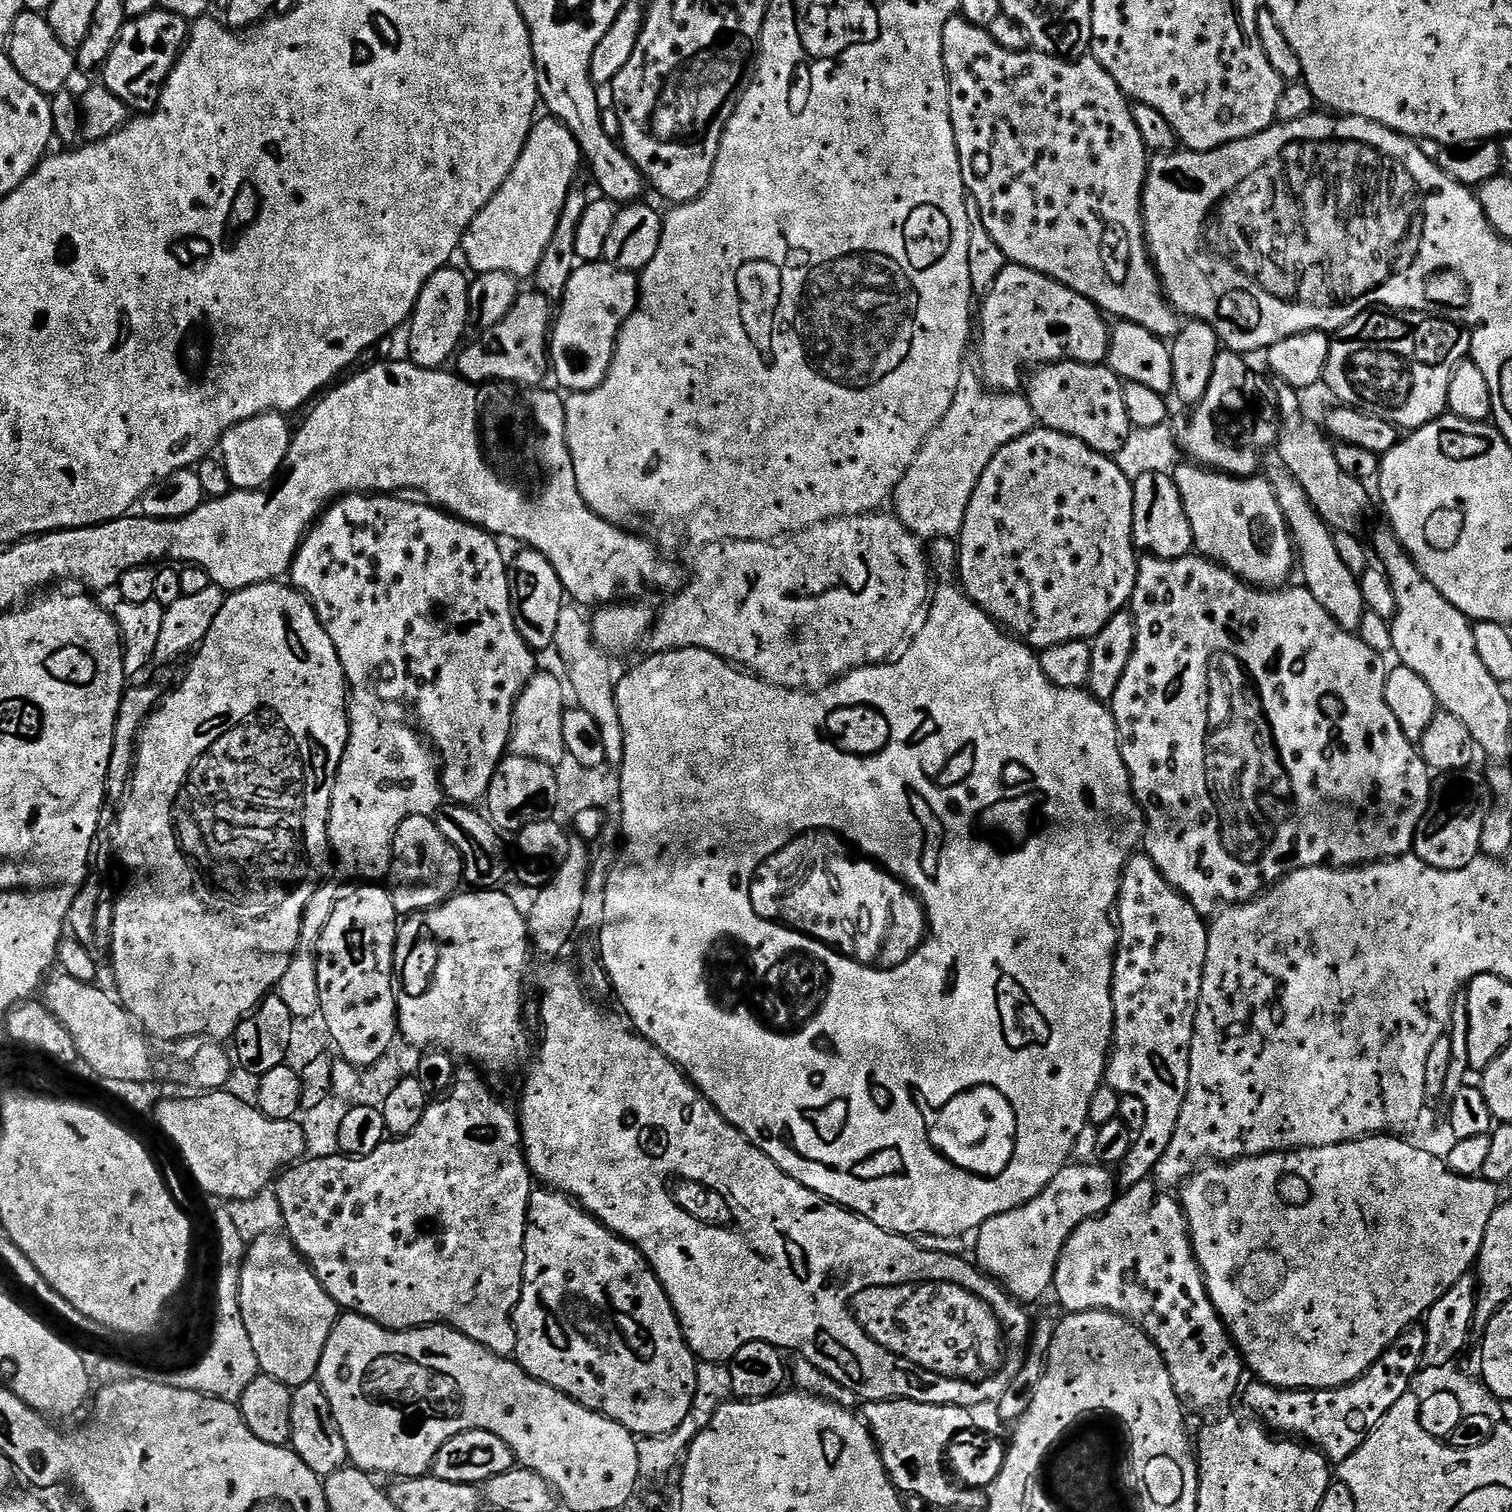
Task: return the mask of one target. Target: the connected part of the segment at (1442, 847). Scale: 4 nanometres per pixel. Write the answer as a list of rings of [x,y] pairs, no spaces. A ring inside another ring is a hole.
[[[1452,774],[1447,777],[1444,785],[1437,787],[1432,793],[1432,804],[1428,807],[1428,813],[1422,818],[1422,822],[1416,831],[1416,843],[1414,856],[1421,865],[1435,870],[1437,873],[1457,872],[1470,862],[1474,862],[1476,856],[1481,855],[1480,843],[1482,842],[1482,822],[1486,822],[1488,805],[1492,802],[1492,794],[1488,791],[1488,781],[1483,775]]]

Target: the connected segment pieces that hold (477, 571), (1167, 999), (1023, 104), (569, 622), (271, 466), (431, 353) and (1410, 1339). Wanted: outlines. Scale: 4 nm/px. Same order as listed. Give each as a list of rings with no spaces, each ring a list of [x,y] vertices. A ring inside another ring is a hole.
[[[353,494],[337,500],[313,524],[312,529],[301,542],[292,563],[290,583],[299,592],[303,592],[305,598],[314,606],[318,614],[318,622],[322,622],[326,634],[330,634],[330,642],[334,642],[334,650],[338,650],[344,678],[349,685],[353,689],[364,688],[376,680],[376,692],[384,700],[396,700],[399,696],[409,696],[412,699],[412,708],[416,711],[416,720],[420,723],[419,731],[438,753],[440,786],[444,789],[445,797],[454,804],[476,806],[479,805],[479,800],[481,803],[487,797],[490,778],[494,778],[494,770],[509,751],[516,699],[520,697],[522,690],[530,683],[533,676],[537,675],[538,656],[524,641],[522,634],[518,634],[518,626],[514,626],[508,581],[510,564],[506,556],[504,560],[504,552],[500,549],[501,541],[486,530],[467,524],[442,508],[427,502],[415,504],[412,500],[415,499],[401,498],[396,494]]]
[[[1134,854],[1128,859],[1120,878],[1118,901],[1118,939],[1112,965],[1112,1015],[1114,1041],[1106,1060],[1106,1083],[1124,1096],[1142,1098],[1146,1106],[1146,1126],[1135,1133],[1132,1148],[1118,1166],[1118,1184],[1127,1190],[1149,1179],[1155,1173],[1188,1093],[1188,1079],[1192,1069],[1192,1038],[1196,1034],[1196,1008],[1201,1002],[1200,987],[1206,966],[1209,925],[1205,917],[1185,896],[1166,882],[1146,854]]]
[[[959,14],[952,16],[950,22],[946,22],[946,30],[942,30],[942,58],[948,75],[950,122],[954,126],[954,142],[958,146],[964,187],[967,195],[974,201],[975,211],[976,208],[980,211],[985,234],[996,243],[997,250],[1005,256],[1003,259],[1007,263],[1026,266],[1030,270],[1038,270],[1038,274],[1054,278],[1062,286],[1094,302],[1109,317],[1116,316],[1112,318],[1117,321],[1129,320],[1161,338],[1174,338],[1178,335],[1182,327],[1181,317],[1164,295],[1160,275],[1156,273],[1156,266],[1150,259],[1148,239],[1144,237],[1144,183],[1148,177],[1150,153],[1134,122],[1133,105],[1118,82],[1110,78],[1108,71],[1095,58],[1063,60],[1060,56],[1035,50],[1006,50],[1006,46],[998,46],[998,42],[994,42],[986,28],[974,26]]]
[[[566,604],[562,613],[558,614],[558,629],[553,644],[561,660],[566,666],[575,703],[588,714],[593,715],[594,722],[598,723],[602,742],[605,743],[607,761],[618,764],[623,760],[625,739],[622,738],[621,719],[615,699],[616,673],[612,670],[611,657],[601,651],[592,638],[592,628],[589,619],[582,616],[583,612],[577,605]]]
[[[263,412],[261,416],[234,426],[220,439],[218,452],[226,466],[226,474],[230,474],[233,489],[253,492],[255,488],[268,487],[280,475],[294,435],[293,425],[288,425],[288,420],[287,415],[278,412]]]
[[[449,266],[438,270],[422,286],[422,294],[418,294],[418,302],[414,306],[407,325],[408,353],[407,359],[413,364],[423,368],[443,369],[444,364],[457,355],[462,341],[465,339],[464,331],[469,331],[468,323],[468,286],[469,277],[464,277],[456,269]]]
[[[1413,1326],[1384,1351],[1382,1358],[1378,1358],[1366,1374],[1346,1386],[1327,1390],[1285,1390],[1273,1384],[1252,1382],[1256,1384],[1243,1389],[1242,1400],[1244,1396],[1245,1406],[1252,1411],[1249,1413],[1259,1417],[1273,1433],[1303,1438],[1323,1452],[1333,1465],[1339,1466],[1354,1454],[1354,1450],[1358,1450],[1358,1446],[1362,1446],[1362,1442],[1366,1442],[1378,1422],[1386,1418],[1390,1406],[1394,1406],[1394,1402],[1413,1387],[1412,1379],[1422,1369],[1425,1350],[1426,1330],[1422,1326]]]

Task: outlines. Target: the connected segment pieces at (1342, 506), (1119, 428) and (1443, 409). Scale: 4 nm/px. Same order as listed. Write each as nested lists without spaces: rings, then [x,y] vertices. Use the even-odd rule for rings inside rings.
[[[1305,422],[1300,430],[1284,432],[1278,440],[1278,459],[1299,482],[1302,490],[1306,490],[1314,510],[1328,523],[1333,533],[1363,533],[1364,519],[1368,516],[1368,492],[1364,489],[1367,488],[1365,481],[1355,480],[1344,473],[1342,466],[1338,466],[1333,441],[1321,432],[1312,422]]]
[[[1059,360],[1057,364],[1037,367],[1033,372],[1036,373],[1026,380],[1026,395],[1037,421],[1043,427],[1062,434],[1070,434],[1070,438],[1078,438],[1078,442],[1086,442],[1086,446],[1090,446],[1095,452],[1100,452],[1104,456],[1115,457],[1116,452],[1122,450],[1122,446],[1126,446],[1126,438],[1130,438],[1133,430],[1131,420],[1127,416],[1124,397],[1126,384],[1111,368],[1104,364],[1079,364],[1073,360]]]
[[[1369,310],[1358,314],[1331,341],[1323,383],[1328,384],[1341,405],[1369,412],[1400,430],[1421,428],[1448,412],[1450,378],[1472,347],[1471,335],[1459,323],[1436,314],[1403,310]]]

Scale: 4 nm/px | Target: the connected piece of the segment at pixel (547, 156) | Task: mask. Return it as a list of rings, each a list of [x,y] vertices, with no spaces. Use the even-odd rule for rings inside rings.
[[[537,119],[518,162],[514,162],[514,170],[510,170],[498,194],[482,206],[478,218],[474,218],[466,230],[462,256],[464,252],[464,260],[473,268],[473,273],[501,272],[517,278],[535,277],[538,262],[542,262],[542,254],[546,254],[550,238],[554,238],[558,218],[562,218],[566,196],[577,183],[579,168],[582,168],[582,157],[574,134],[570,134],[560,120]]]

